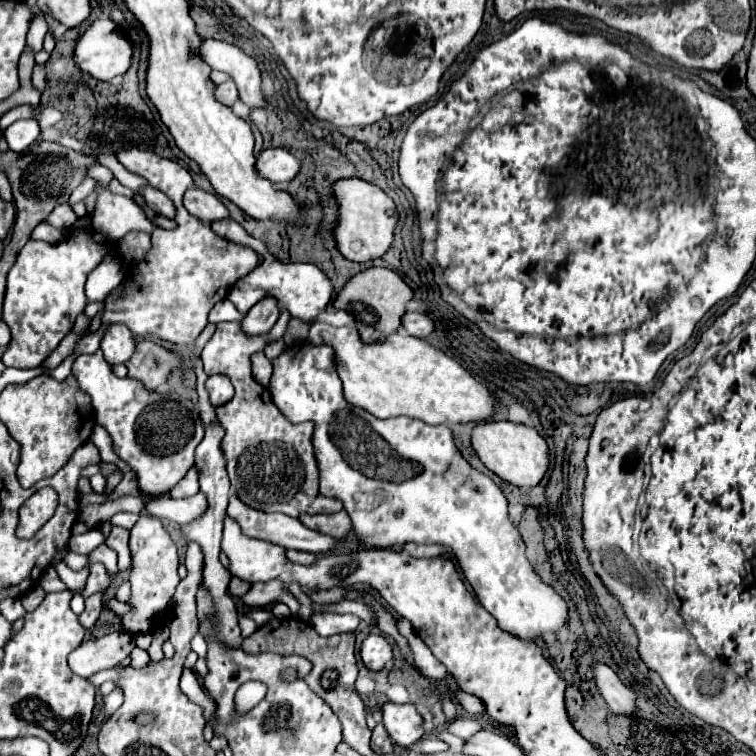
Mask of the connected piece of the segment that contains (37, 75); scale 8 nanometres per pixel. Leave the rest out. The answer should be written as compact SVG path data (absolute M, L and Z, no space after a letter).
M35 65L35 67L33 67L33 73L31 73L31 85L33 85L39 93L45 91L45 87L47 87L47 77L45 77L43 65Z

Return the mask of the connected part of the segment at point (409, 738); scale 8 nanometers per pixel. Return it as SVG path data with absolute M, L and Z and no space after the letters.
M383 703L381 705L383 725L389 733L389 737L403 747L409 747L417 743L423 737L423 719L415 711L413 703L397 705L397 703Z

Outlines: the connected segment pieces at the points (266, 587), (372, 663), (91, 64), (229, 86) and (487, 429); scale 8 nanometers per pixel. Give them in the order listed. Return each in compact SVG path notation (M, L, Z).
M269 581L269 583L253 583L251 589L241 597L245 605L251 607L265 607L271 603L287 603L291 611L295 613L299 609L297 599L291 593L283 593L283 587L279 581Z
M369 635L369 637L365 637L363 643L361 643L359 655L361 655L365 667L371 669L371 671L385 669L391 663L391 659L393 659L391 645L381 635Z
M97 19L77 39L75 65L99 81L123 75L131 65L131 45L111 19Z
M225 81L221 85L215 87L215 99L221 101L223 105L233 105L237 101L237 89L235 89L235 83L233 81Z
M511 421L479 423L471 431L471 447L475 449L477 457L483 461L487 469L491 469L503 481L517 487L537 485L549 467L549 451L545 439L533 427L523 423L511 423Z

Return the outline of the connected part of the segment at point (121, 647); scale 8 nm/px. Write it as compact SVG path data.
M127 631L109 633L101 639L89 639L83 641L69 655L69 667L79 677L87 679L97 671L117 667L123 659L129 657L133 647L135 647L135 639Z

